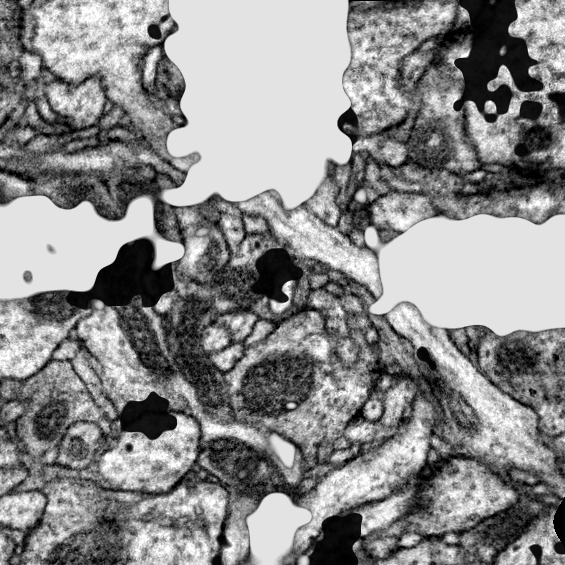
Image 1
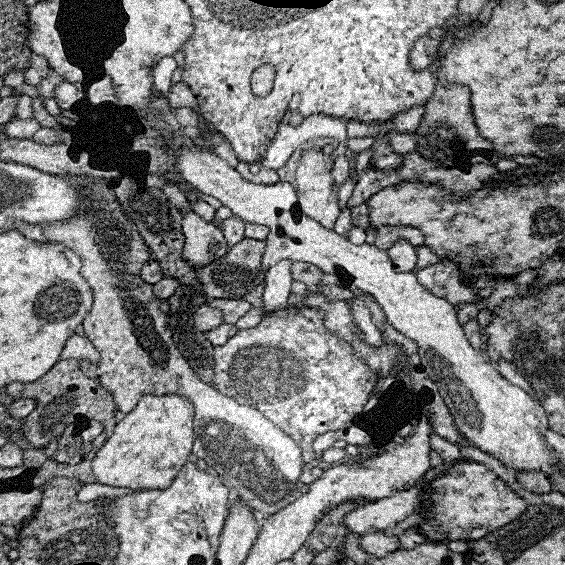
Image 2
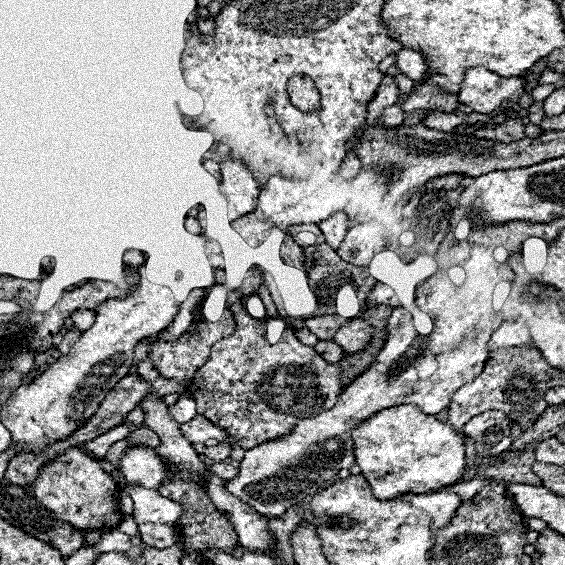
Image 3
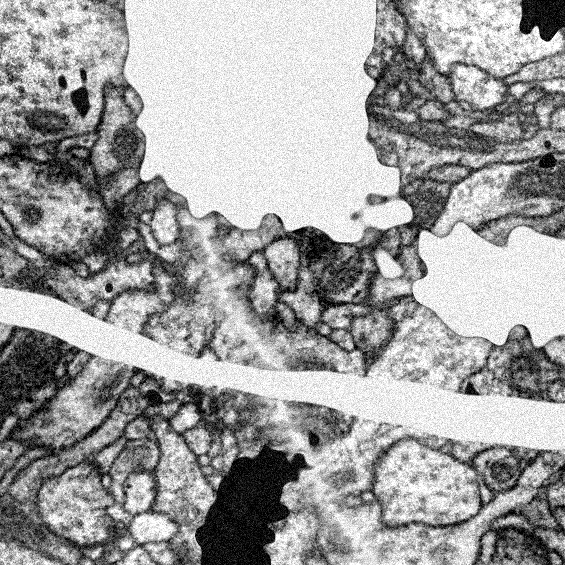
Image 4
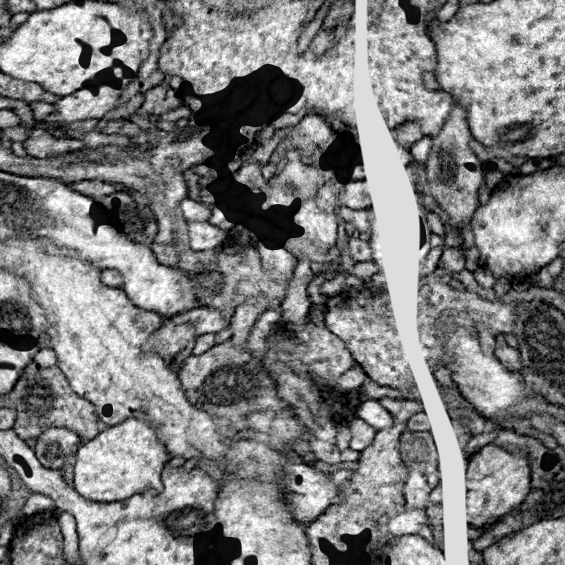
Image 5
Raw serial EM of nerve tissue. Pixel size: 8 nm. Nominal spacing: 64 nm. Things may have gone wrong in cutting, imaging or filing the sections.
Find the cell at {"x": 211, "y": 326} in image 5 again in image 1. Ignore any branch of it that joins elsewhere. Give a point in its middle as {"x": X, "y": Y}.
{"x": 242, "y": 322}

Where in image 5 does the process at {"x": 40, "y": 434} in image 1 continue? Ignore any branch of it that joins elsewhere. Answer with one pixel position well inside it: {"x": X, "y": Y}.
{"x": 43, "y": 397}

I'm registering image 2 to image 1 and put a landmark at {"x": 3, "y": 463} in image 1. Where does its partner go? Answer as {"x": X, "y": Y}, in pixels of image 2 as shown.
{"x": 2, "y": 460}

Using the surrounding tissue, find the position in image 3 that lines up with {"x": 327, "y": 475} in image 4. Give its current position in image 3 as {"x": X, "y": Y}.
{"x": 319, "y": 447}

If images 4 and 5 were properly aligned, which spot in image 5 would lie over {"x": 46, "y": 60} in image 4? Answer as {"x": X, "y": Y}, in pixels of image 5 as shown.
{"x": 531, "y": 69}

